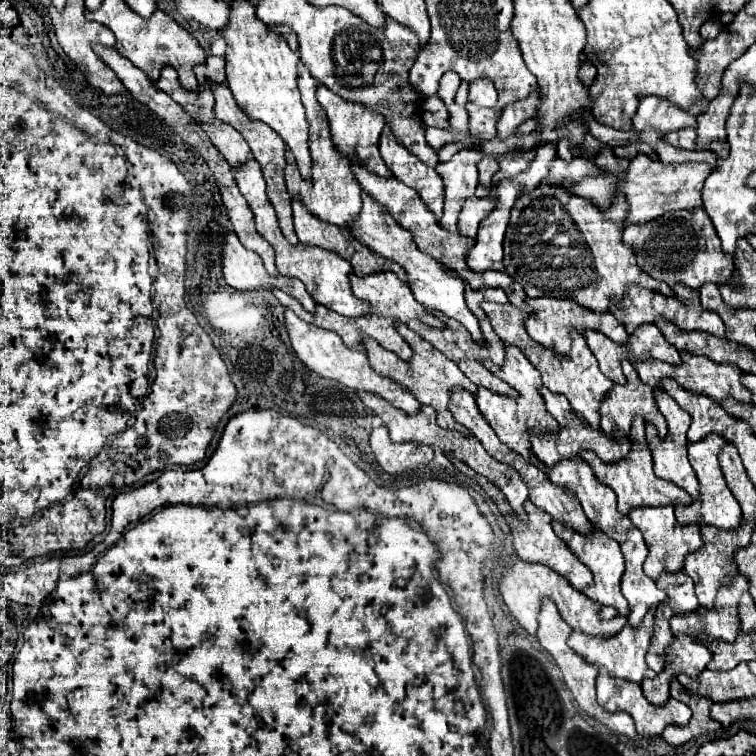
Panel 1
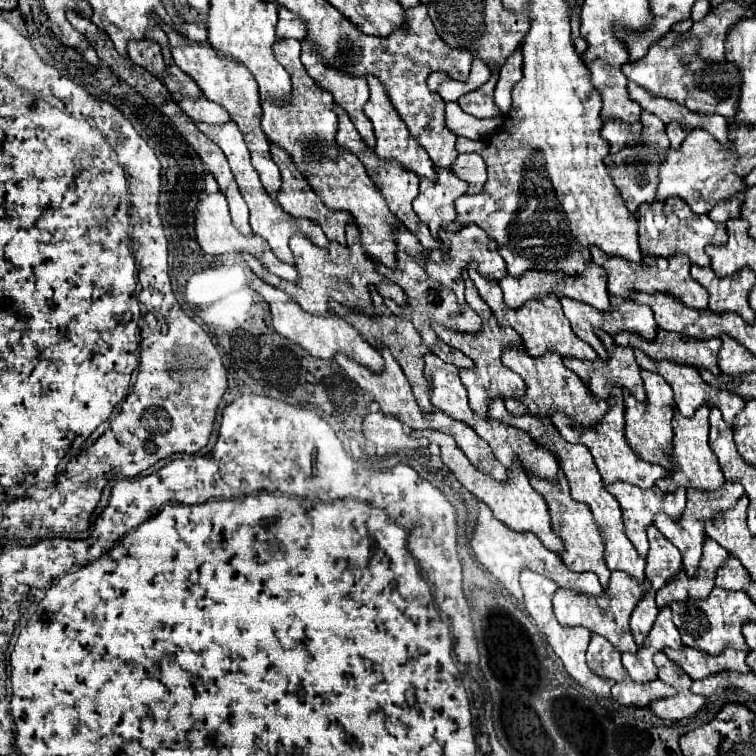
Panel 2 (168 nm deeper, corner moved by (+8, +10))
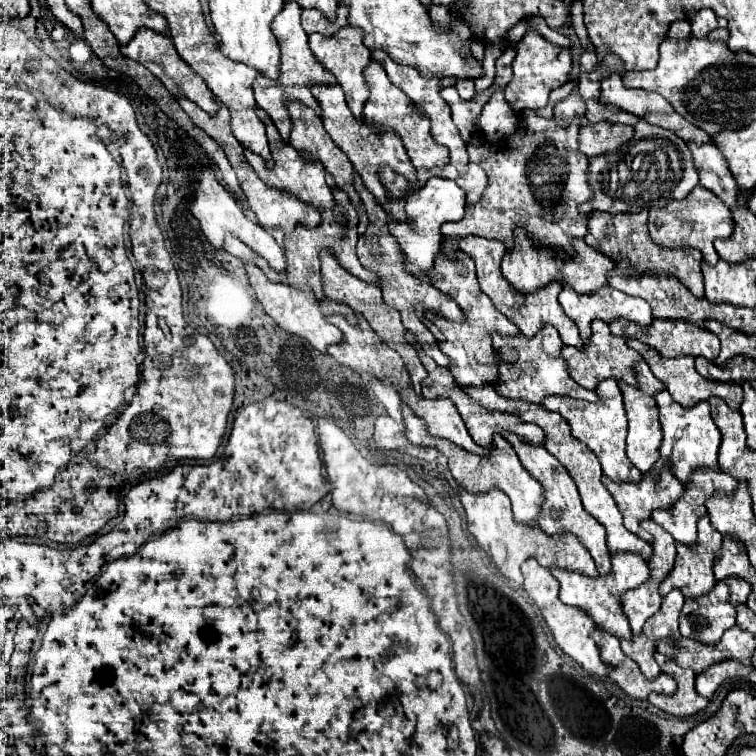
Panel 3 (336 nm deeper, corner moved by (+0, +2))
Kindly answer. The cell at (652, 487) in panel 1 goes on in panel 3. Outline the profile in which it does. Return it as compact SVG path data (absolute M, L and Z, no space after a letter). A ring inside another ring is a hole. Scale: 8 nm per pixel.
M606 379L596 387L596 393L600 397L598 403L588 403L570 397L548 397L544 399L544 407L560 413L570 423L572 437L576 437L596 453L606 477L610 477L616 483L642 481L642 473L626 457L626 411L618 383L614 379Z

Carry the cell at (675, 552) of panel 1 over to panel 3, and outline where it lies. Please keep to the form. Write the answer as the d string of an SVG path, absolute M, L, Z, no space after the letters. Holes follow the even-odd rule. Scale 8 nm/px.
M656 461L654 467L648 473L644 473L644 481L640 481L640 483L614 483L608 477L602 477L602 483L614 497L616 505L620 507L620 511L624 515L624 527L648 543L652 543L652 535L640 527L640 521L650 519L652 511L656 511L656 509L670 509L684 495L684 485L680 485L680 481L676 481L676 477L672 477L672 473L664 465L664 461Z

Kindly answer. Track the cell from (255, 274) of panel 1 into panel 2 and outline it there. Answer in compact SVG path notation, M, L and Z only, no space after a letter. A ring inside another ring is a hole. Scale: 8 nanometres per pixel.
M214 193L214 195L202 195L198 205L196 205L196 211L194 211L194 217L196 217L196 239L202 247L204 253L208 255L222 255L222 253L232 253L232 251L248 251L250 255L254 255L270 273L282 277L282 279L288 279L288 281L296 281L296 269L294 265L288 265L284 261L280 261L278 257L274 257L270 245L256 233L250 233L250 235L242 235L230 221L230 213L228 213L228 201L222 193Z

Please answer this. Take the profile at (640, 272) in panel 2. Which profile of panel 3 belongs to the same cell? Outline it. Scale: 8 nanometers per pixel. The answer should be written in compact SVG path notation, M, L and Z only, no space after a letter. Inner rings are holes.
M592 211L590 221L588 221L588 235L584 241L608 255L614 263L626 263L630 277L634 275L644 275L644 273L664 273L670 277L678 277L682 285L686 285L692 295L704 297L704 279L700 271L702 255L696 249L664 249L658 247L650 235L648 235L648 211L640 213L622 213L622 215L612 215L612 213L602 213L602 211Z

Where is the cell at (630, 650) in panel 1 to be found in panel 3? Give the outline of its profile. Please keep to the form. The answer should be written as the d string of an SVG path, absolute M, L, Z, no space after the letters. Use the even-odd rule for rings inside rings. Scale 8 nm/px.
M616 553L616 555L612 555L612 575L604 575L598 579L590 579L580 573L564 571L558 567L556 569L552 567L552 575L560 583L560 601L564 605L584 609L584 613L588 613L588 617L592 617L596 627L612 633L614 637L626 639L626 641L632 639L632 629L630 629L628 617L624 617L624 611L622 611L622 595L628 589L636 589L638 585L648 581L650 569L648 569L648 563L642 561L642 557L638 557L634 553Z

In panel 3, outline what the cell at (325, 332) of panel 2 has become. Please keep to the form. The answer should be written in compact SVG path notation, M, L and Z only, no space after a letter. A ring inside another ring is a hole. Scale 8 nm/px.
M246 263L246 269L248 269L250 285L254 287L256 297L262 303L264 311L276 323L280 323L280 327L284 327L284 331L288 331L292 335L298 335L298 337L304 337L320 353L326 353L326 349L330 345L336 345L336 343L340 343L344 339L344 333L336 325L326 321L326 317L320 311L320 305L318 305L316 297L312 295L312 291L298 291L298 289L288 287L288 285L276 285L272 281L268 281L268 277L252 263Z

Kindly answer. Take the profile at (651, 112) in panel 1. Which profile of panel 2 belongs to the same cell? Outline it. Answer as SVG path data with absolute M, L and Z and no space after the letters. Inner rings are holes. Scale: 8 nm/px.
M668 33L662 41L656 41L644 59L636 63L626 63L622 67L624 75L630 81L636 81L646 91L672 99L690 111L696 113L716 113L726 119L734 117L740 101L740 71L732 61L698 61L698 41L696 39L680 39L678 33Z

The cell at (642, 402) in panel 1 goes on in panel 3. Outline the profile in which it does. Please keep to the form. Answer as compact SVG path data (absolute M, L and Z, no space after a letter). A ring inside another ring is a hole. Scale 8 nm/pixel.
M592 321L592 339L586 343L584 351L578 349L562 349L562 355L566 359L566 367L570 377L586 387L586 389L596 389L596 385L604 379L616 379L616 381L624 381L628 385L636 385L636 371L634 371L634 363L642 361L640 353L630 349L626 345L626 339L622 337L614 337L610 333L610 327L604 321Z

